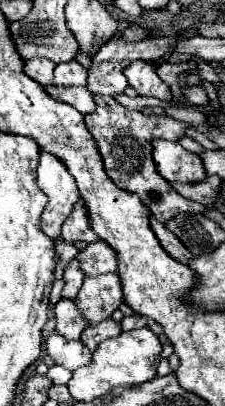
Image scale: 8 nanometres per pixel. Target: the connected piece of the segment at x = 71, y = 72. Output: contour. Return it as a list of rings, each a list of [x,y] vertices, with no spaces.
[[[74,60],[58,64],[54,70],[54,86],[86,86],[88,72]]]

